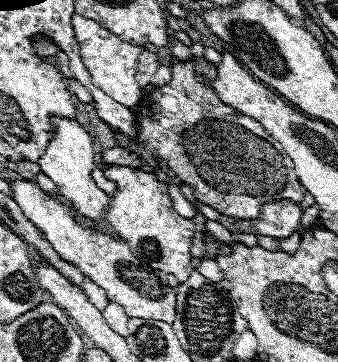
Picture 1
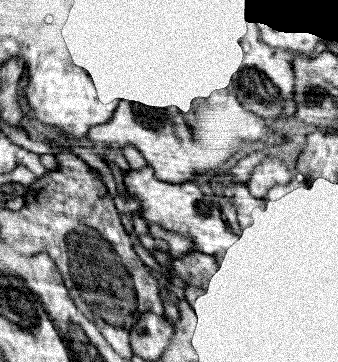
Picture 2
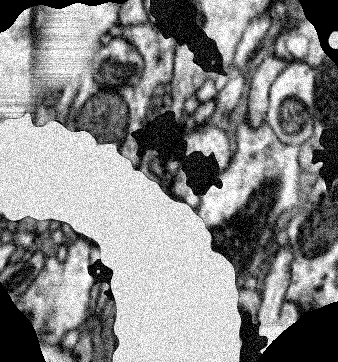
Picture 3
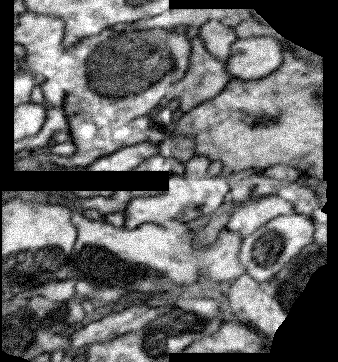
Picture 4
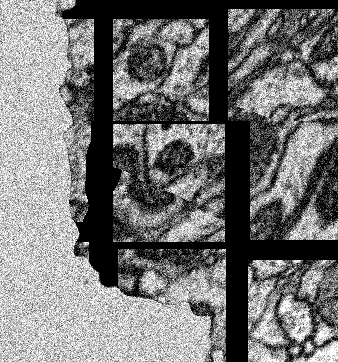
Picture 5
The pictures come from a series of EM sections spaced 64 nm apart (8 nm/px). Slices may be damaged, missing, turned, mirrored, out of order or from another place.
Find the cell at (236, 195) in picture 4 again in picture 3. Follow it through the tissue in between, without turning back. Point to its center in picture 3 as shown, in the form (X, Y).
(207, 92)

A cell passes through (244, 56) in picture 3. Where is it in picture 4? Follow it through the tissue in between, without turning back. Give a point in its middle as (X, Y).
(281, 172)

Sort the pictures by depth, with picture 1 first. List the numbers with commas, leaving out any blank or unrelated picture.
1, 5, 2, 4, 3

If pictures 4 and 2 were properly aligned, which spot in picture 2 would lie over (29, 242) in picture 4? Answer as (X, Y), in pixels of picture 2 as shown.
(77, 80)

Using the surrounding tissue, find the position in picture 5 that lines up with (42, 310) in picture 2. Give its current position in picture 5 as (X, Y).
(309, 198)

